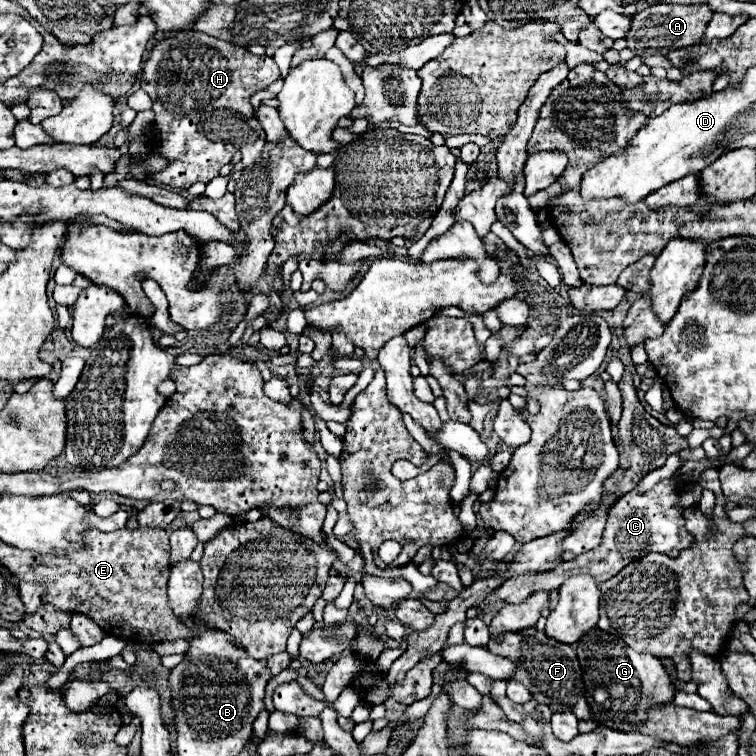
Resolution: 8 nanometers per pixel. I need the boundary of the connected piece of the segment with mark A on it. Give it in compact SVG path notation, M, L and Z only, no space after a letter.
M658 3L652 7L652 23L650 25L628 31L628 37L626 37L628 47L636 55L658 55L658 53L668 53L668 51L696 45L704 37L706 25L710 23L712 15L714 13L708 5L664 5L664 3Z

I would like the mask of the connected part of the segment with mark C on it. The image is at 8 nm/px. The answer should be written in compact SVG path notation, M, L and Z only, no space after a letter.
M662 479L646 493L630 491L624 497L620 497L608 511L602 539L604 543L596 551L588 551L574 561L564 561L560 563L560 567L556 567L556 571L546 571L544 575L520 575L516 579L506 581L492 595L488 595L488 599L482 605L500 601L522 603L536 591L558 589L568 577L578 573L592 575L598 583L602 583L620 573L630 561L640 559L648 553L664 553L668 557L678 557L684 549L688 549L694 543L694 537L684 527L684 507L680 505L680 487L672 485L672 479Z

